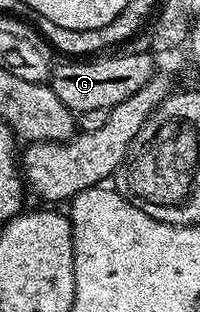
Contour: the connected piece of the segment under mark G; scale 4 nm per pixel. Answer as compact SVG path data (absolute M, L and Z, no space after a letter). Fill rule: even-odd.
M125 52L122 56L101 54L96 58L69 58L52 69L51 87L70 111L80 114L87 110L114 108L119 102L131 98L155 75L153 60L145 52Z

